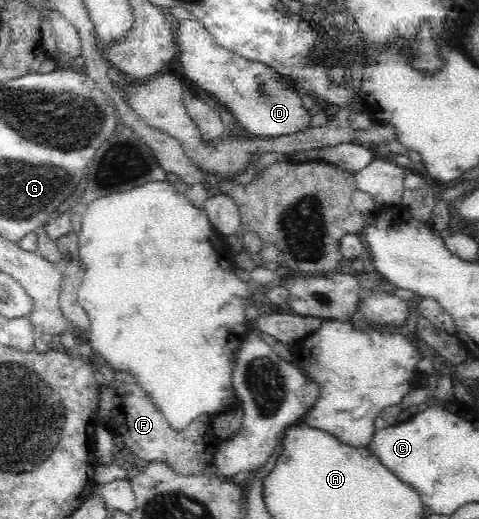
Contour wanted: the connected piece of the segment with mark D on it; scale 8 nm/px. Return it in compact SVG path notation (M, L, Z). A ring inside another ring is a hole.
M196 18L177 21L174 33L184 75L194 81L198 88L210 93L215 102L226 107L241 130L258 138L276 138L312 128L313 117L304 109L301 93L274 68L260 61L248 61L224 49Z

